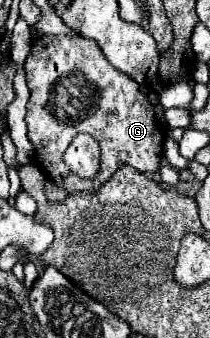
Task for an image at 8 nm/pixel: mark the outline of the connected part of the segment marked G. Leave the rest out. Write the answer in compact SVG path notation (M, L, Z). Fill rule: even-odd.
M64 34L42 36L38 44L32 42L24 72L30 88L26 124L28 138L34 144L32 162L46 178L62 184L72 194L80 190L98 190L122 164L142 174L158 170L168 130L158 94L154 88L142 86L118 72L94 40ZM80 132L90 134L100 144L100 170L94 178L98 182L76 178L62 160L66 148Z

